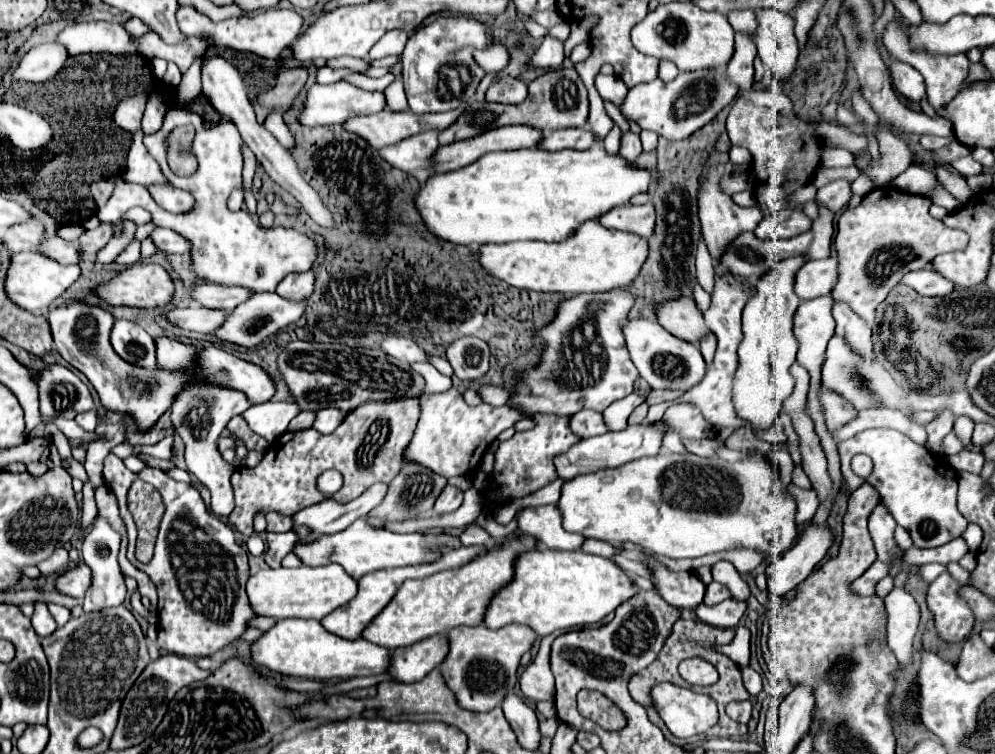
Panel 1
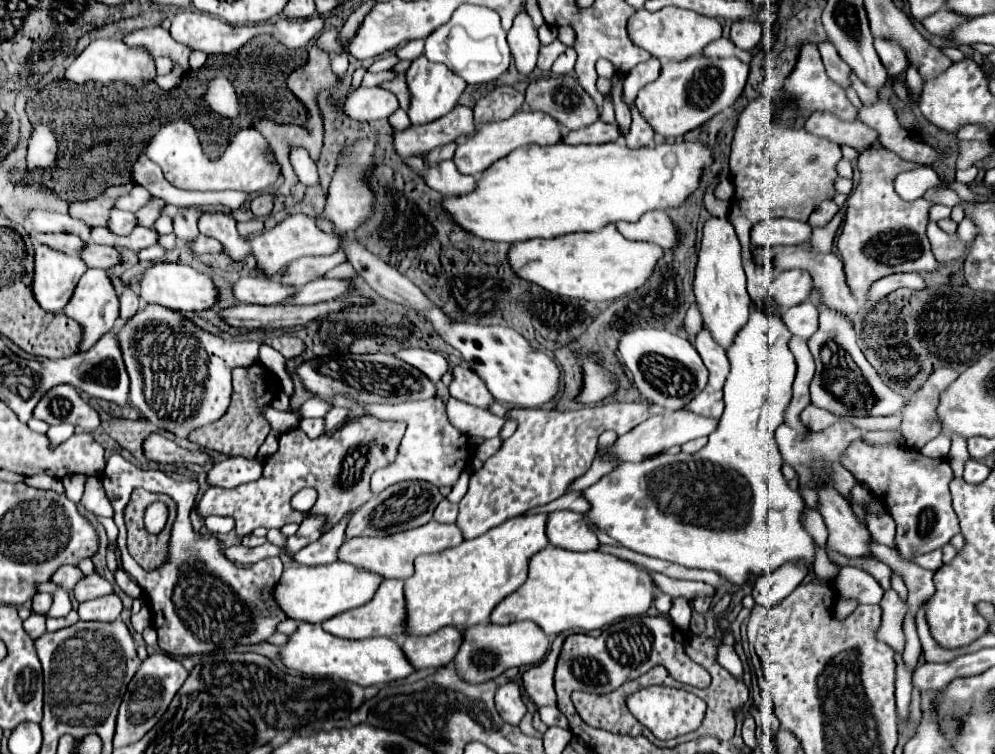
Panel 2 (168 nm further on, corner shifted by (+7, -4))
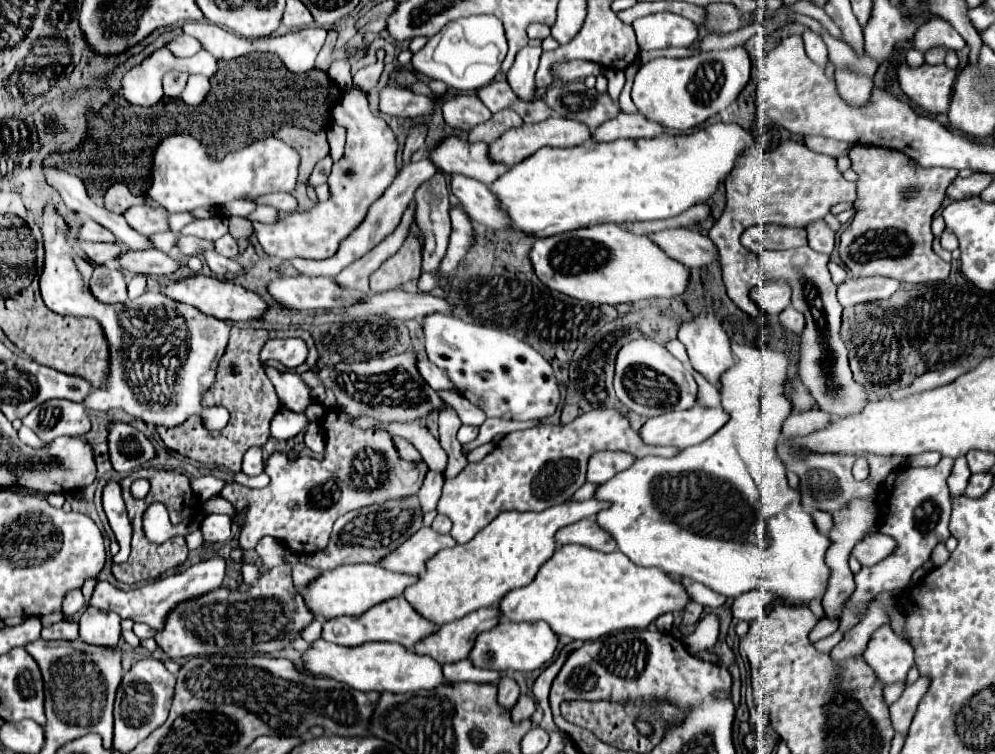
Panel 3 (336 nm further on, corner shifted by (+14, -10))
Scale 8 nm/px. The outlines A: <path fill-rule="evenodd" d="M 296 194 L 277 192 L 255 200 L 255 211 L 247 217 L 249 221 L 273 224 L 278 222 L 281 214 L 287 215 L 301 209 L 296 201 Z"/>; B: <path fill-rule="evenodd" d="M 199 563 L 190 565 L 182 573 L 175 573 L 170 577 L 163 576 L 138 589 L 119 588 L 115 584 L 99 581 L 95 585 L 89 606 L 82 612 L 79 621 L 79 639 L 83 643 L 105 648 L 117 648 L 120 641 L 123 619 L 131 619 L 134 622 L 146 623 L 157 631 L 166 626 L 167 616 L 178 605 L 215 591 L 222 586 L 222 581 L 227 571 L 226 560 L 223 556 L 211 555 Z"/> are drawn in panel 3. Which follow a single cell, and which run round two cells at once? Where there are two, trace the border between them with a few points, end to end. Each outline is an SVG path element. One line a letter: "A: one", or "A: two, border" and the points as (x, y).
A: two, border (256, 206), (265, 203), (272, 204), (281, 213)
B: two, border (89, 606), (115, 612), (122, 619)

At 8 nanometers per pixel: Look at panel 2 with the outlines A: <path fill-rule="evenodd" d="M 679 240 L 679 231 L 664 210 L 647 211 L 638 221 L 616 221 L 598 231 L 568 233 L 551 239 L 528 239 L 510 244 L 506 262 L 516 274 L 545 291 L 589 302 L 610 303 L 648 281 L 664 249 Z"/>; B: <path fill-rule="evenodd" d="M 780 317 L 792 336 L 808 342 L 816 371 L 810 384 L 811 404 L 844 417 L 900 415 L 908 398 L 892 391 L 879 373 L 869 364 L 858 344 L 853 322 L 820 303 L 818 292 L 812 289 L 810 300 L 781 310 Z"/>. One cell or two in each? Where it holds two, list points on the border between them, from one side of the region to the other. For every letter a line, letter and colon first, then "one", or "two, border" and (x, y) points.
A: two, border (614, 223), (615, 227), (626, 238), (653, 242), (663, 249)
B: two, border (810, 300), (818, 308), (818, 325), (817, 330), (808, 341)

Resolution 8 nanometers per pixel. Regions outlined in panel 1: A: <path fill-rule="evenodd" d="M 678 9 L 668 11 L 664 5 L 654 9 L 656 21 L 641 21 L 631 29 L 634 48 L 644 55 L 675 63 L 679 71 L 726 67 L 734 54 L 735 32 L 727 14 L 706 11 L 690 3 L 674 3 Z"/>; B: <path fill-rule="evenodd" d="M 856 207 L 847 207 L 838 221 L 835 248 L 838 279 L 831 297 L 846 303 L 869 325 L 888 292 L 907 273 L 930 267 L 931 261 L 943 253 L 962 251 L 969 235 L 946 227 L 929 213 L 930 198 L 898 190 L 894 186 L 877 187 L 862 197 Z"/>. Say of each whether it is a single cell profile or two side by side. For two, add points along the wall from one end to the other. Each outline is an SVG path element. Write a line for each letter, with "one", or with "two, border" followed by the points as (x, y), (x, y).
A: one
B: one

